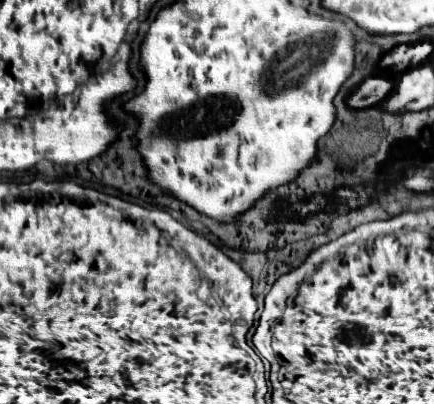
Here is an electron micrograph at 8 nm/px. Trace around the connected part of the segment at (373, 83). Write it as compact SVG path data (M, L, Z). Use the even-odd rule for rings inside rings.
M371 76L365 82L361 82L353 94L349 98L345 98L345 104L353 110L357 108L369 108L369 106L377 106L381 104L387 94L393 88L393 80L385 78L385 76Z

